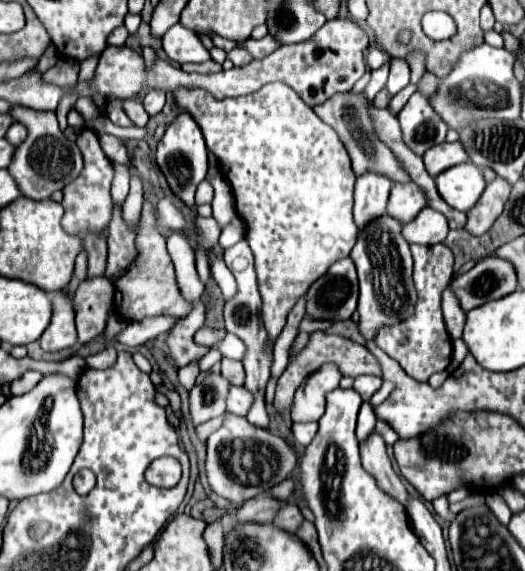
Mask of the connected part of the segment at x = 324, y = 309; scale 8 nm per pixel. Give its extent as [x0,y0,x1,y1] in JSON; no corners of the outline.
[306,257,358,319]

